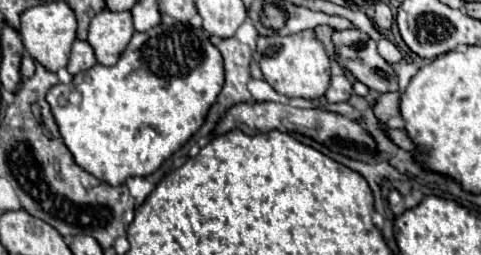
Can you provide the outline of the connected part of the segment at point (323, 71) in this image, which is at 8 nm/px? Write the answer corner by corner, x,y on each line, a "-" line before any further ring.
311,29
295,33
295,35
271,35
257,37
257,55
261,55
259,67
263,71
265,81
281,95
287,97
303,97
303,99
321,99
329,87
331,79
331,59
323,47
323,43
315,37

